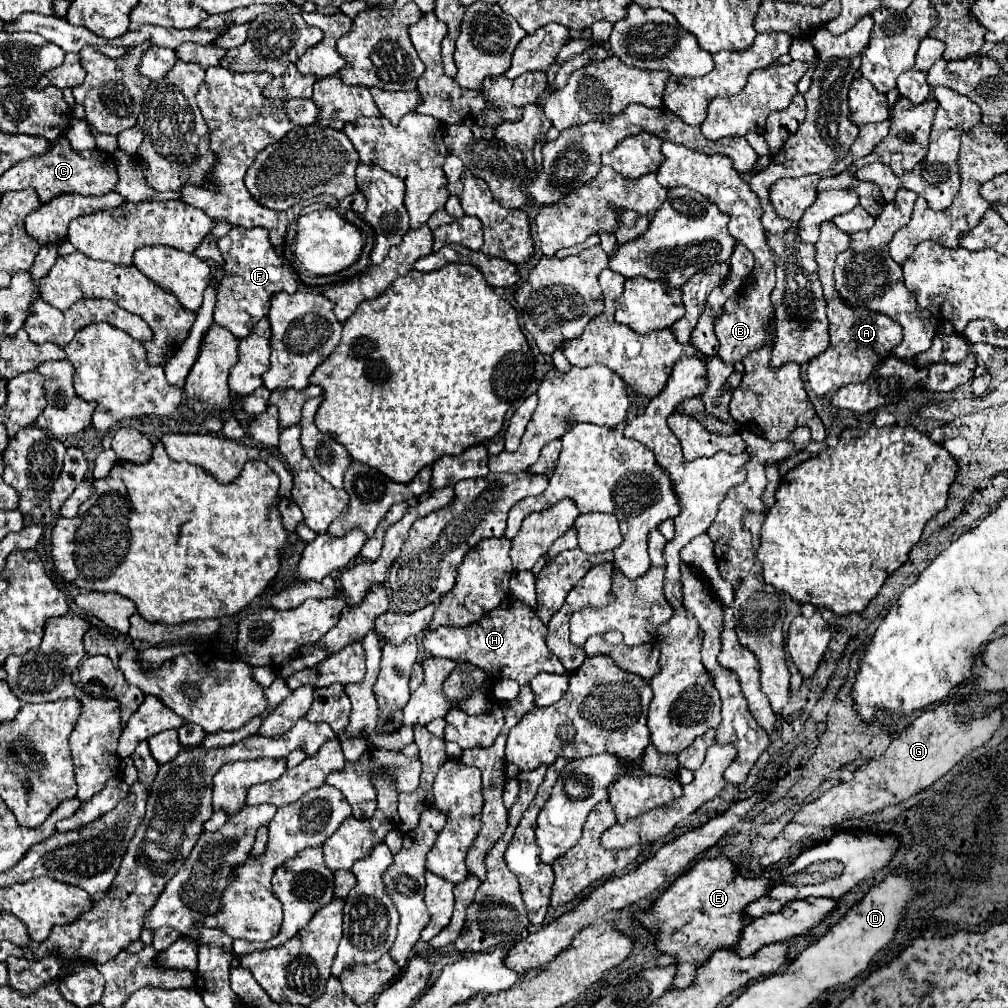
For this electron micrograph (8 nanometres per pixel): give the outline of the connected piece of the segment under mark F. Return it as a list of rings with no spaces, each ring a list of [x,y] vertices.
[[[231,228],[229,234],[219,240],[219,250],[225,260],[225,276],[217,290],[215,322],[231,330],[237,338],[245,338],[251,328],[267,316],[271,296],[277,292],[295,294],[299,280],[289,264],[277,256],[269,242],[269,230],[265,228]]]

